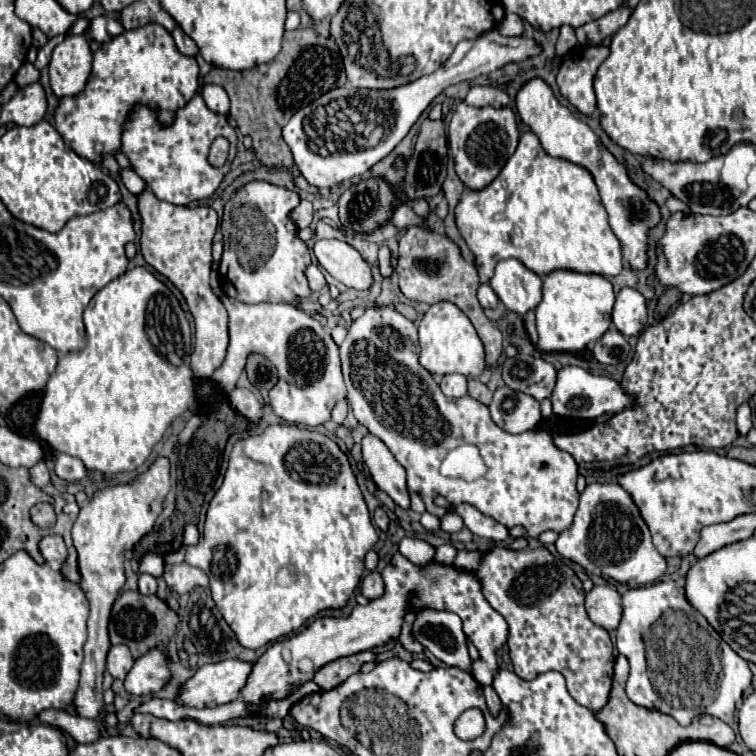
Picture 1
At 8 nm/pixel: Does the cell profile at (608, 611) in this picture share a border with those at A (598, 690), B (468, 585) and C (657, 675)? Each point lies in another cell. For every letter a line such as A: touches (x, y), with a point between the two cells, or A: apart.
A: touches (590, 618)
B: apart
C: touches (621, 613)

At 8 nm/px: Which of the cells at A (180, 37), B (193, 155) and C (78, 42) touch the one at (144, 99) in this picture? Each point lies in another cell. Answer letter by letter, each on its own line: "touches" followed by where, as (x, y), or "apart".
A: touches (178, 48)
B: touches (156, 118)
C: touches (86, 80)

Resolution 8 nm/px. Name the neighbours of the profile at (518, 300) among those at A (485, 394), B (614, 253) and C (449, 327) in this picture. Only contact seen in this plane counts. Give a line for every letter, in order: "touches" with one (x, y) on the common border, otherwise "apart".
A: apart
B: touches (519, 262)
C: apart

